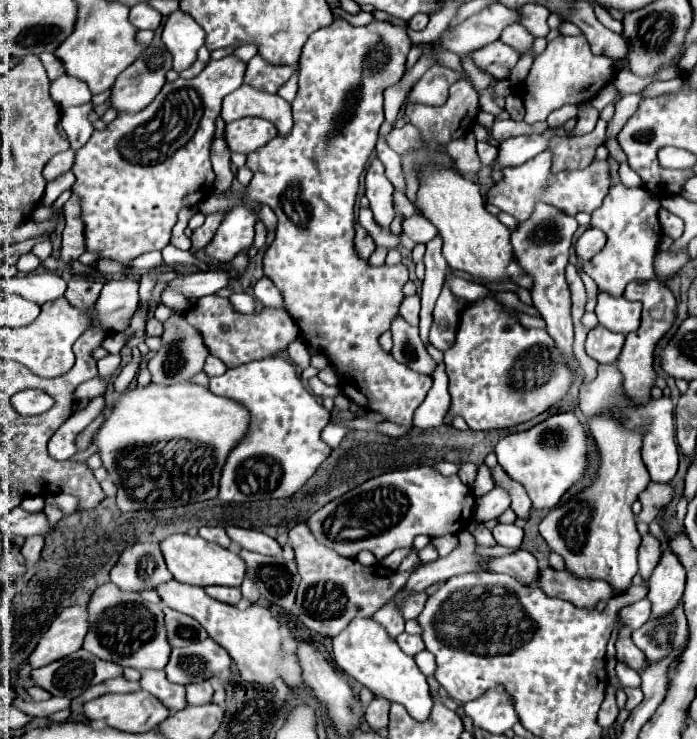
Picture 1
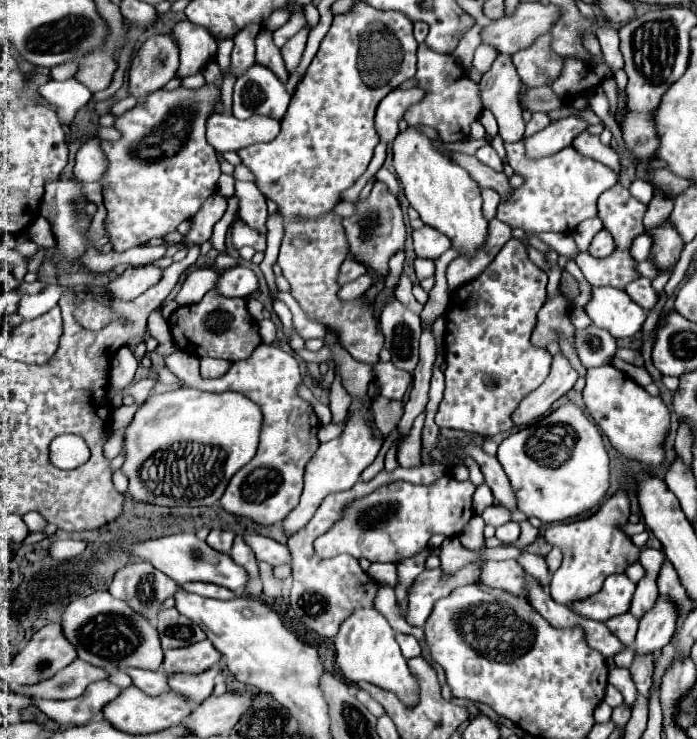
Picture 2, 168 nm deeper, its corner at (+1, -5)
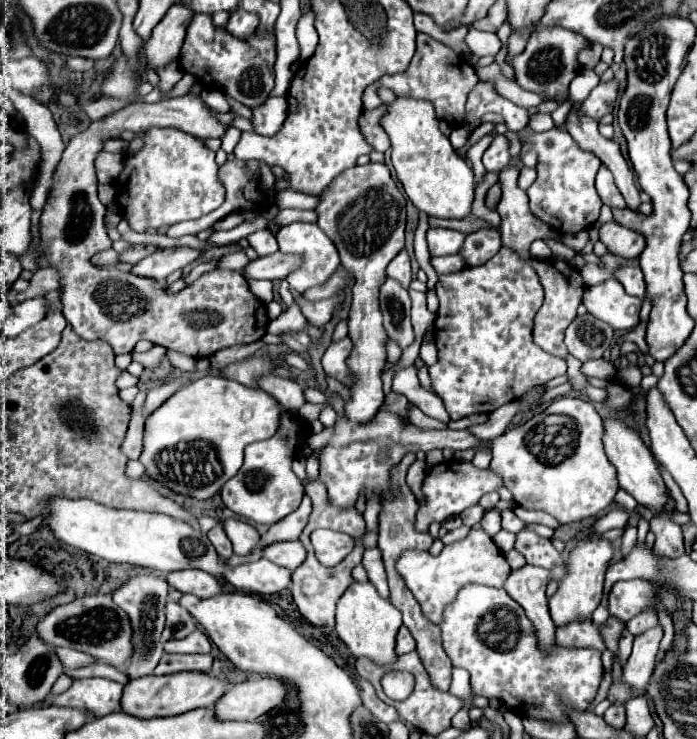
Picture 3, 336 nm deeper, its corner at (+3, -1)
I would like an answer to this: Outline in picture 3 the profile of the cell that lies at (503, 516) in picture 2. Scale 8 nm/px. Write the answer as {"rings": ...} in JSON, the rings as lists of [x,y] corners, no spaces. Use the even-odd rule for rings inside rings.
{"rings":[[[491,509],[491,511],[485,511],[483,519],[481,519],[481,527],[493,537],[499,529],[501,529],[501,513],[497,509]]]}

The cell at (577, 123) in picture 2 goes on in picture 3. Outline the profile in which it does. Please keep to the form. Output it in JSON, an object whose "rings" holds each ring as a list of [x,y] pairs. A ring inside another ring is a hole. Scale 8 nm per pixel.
{"rings":[[[617,81],[599,83],[589,93],[589,97],[579,105],[579,113],[581,115],[587,115],[587,117],[591,117],[595,121],[599,121],[603,115],[611,113],[613,103],[615,103],[615,97],[617,97]]]}

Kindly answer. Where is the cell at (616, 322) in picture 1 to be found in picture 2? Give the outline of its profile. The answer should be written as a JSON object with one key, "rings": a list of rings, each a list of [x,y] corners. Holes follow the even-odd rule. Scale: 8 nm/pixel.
{"rings":[[[591,287],[591,297],[583,309],[597,327],[609,331],[615,339],[635,335],[647,319],[647,313],[615,287]]]}

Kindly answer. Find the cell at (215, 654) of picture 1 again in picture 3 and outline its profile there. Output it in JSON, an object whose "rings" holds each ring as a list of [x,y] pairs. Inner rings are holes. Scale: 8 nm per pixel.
{"rings":[[[193,631],[189,637],[181,639],[181,641],[167,641],[165,643],[165,653],[181,653],[181,655],[189,655],[189,653],[209,653],[211,651],[211,641],[203,631]]]}

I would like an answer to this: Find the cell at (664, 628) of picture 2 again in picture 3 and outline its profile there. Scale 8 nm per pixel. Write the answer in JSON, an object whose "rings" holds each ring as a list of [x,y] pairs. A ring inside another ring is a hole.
{"rings":[[[661,625],[649,629],[649,631],[643,631],[641,635],[635,635],[631,657],[629,657],[627,665],[623,667],[623,679],[629,685],[633,685],[637,689],[647,687],[649,677],[655,669],[655,655],[657,655],[661,637],[663,637]]]}

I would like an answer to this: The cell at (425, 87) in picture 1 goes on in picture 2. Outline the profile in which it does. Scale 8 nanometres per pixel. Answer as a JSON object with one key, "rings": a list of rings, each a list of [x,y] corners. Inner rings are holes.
{"rings":[[[415,87],[415,89],[405,89],[405,91],[395,89],[379,103],[377,115],[375,115],[375,129],[383,143],[391,143],[395,139],[395,135],[399,133],[397,123],[401,115],[407,111],[411,103],[417,103],[419,99],[423,99],[423,91]]]}

